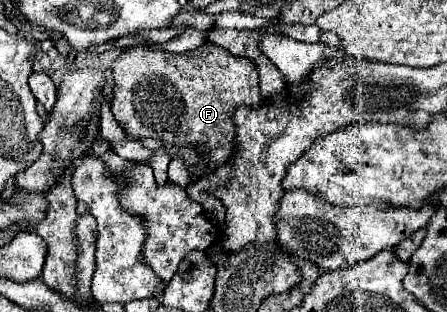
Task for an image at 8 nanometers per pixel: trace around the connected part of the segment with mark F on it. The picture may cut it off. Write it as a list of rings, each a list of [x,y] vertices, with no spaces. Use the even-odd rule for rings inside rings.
[[[203,41],[197,49],[185,51],[185,53],[169,53],[163,49],[143,49],[135,47],[129,53],[123,53],[113,63],[113,101],[111,111],[119,127],[125,131],[129,139],[155,139],[161,141],[165,147],[191,147],[199,149],[203,147],[203,161],[209,169],[217,169],[227,163],[227,159],[233,153],[237,129],[233,121],[233,113],[237,105],[247,105],[251,109],[259,107],[259,101],[263,101],[259,93],[259,73],[251,59],[247,57],[235,57],[227,49]]]

